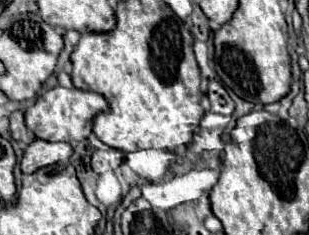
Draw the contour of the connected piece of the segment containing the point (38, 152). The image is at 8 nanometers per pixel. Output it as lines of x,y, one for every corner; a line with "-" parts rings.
35,139
21,159
23,173
35,173
41,167
67,161
73,155
73,147
69,143
49,143
43,139

